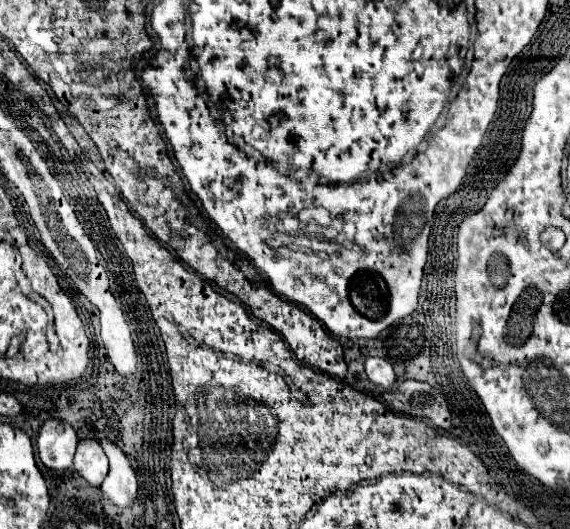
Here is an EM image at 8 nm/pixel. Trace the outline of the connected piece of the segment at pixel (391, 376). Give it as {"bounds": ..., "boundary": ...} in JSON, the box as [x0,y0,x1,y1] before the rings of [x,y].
{"bounds":[364,356,396,390],"boundary":[[[377,356],[368,357],[364,367],[370,382],[374,382],[376,386],[382,386],[384,390],[390,390],[392,384],[396,382],[396,374],[394,374],[392,362],[386,359]]]}

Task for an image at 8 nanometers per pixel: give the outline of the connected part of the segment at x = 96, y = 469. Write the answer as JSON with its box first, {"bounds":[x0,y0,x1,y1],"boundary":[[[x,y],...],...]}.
{"bounds":[74,438,108,486],"boundary":[[[84,438],[78,442],[74,468],[82,478],[86,478],[92,486],[100,486],[108,474],[108,458],[94,438]]]}

